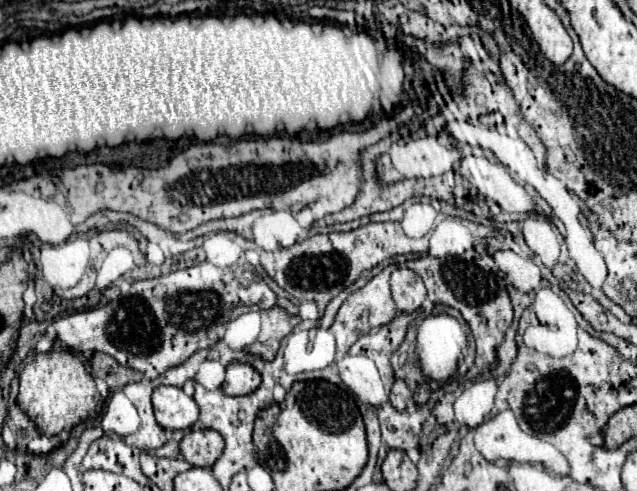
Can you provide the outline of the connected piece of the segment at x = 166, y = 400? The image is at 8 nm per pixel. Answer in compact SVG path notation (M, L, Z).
M160 386L152 394L156 422L166 430L184 430L198 420L198 404L182 388Z

